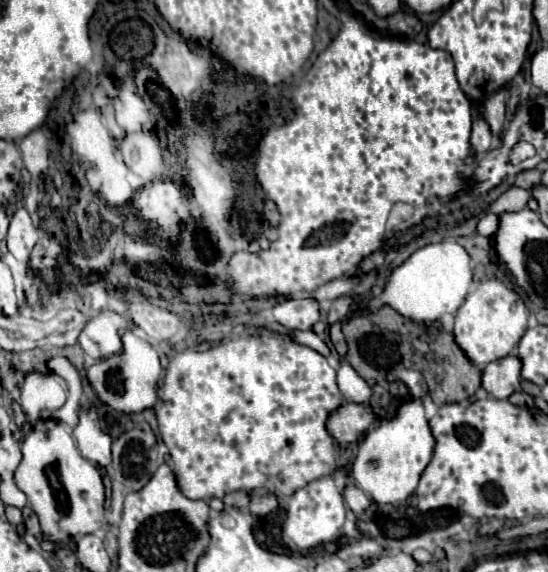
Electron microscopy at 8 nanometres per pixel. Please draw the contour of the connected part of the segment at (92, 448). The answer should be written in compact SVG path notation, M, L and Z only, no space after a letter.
M80 408L80 422L78 426L72 430L72 436L80 448L80 452L84 454L84 458L88 458L92 464L104 468L108 464L112 464L112 442L114 436L108 434L102 424L100 424L100 414L98 412L88 412L84 408Z

